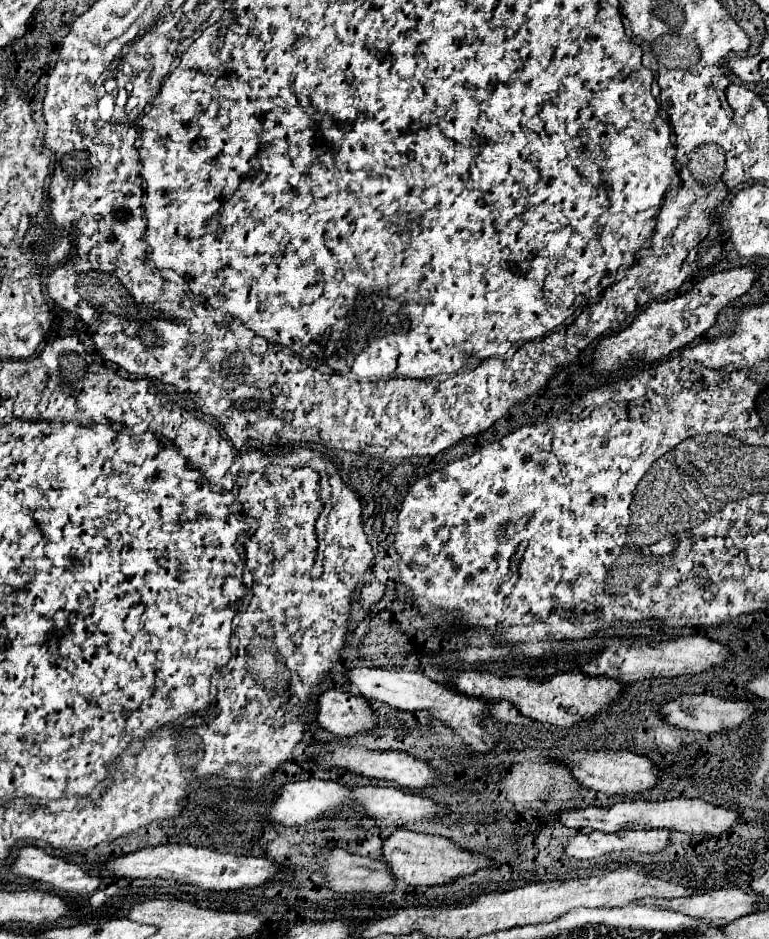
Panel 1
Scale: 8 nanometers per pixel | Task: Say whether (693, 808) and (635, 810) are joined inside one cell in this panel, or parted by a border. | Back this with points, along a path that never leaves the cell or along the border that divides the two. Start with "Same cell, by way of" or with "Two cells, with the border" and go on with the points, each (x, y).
Same cell, by way of (665, 813)

